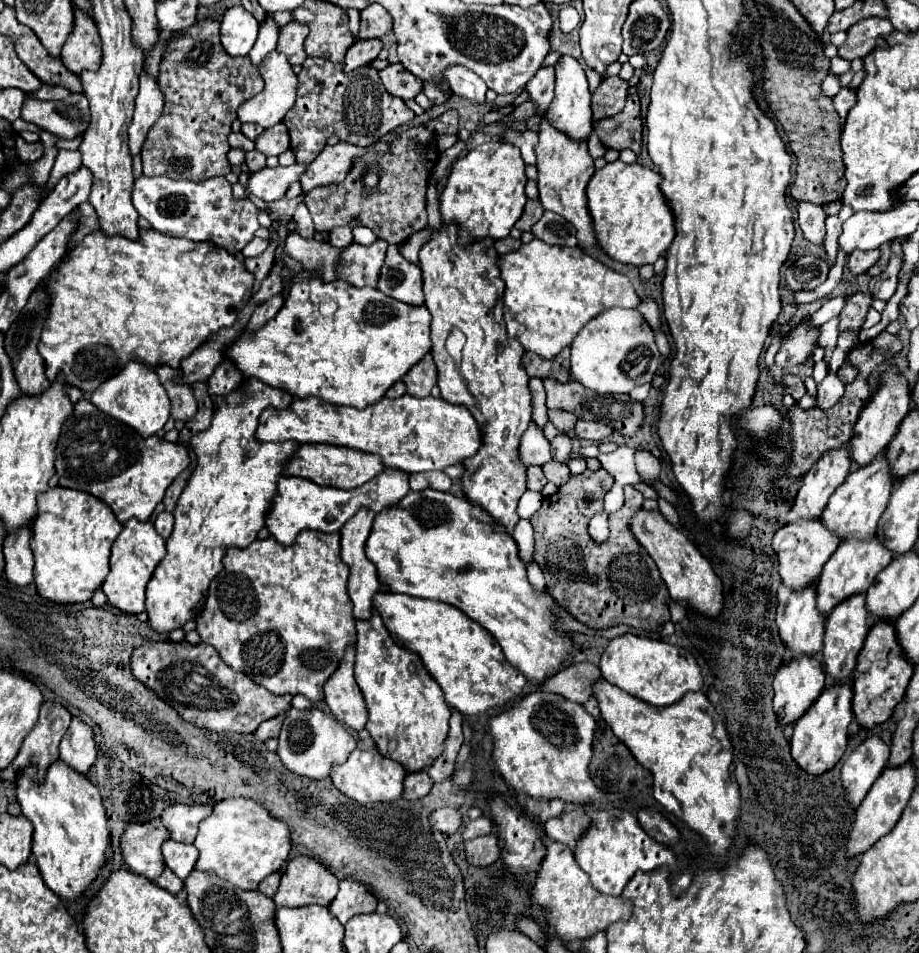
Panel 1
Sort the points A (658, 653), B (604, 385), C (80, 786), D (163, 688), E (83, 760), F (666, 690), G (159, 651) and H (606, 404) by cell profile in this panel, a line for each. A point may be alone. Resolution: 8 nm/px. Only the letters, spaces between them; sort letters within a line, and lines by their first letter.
A F
B
C
D G
E
H

